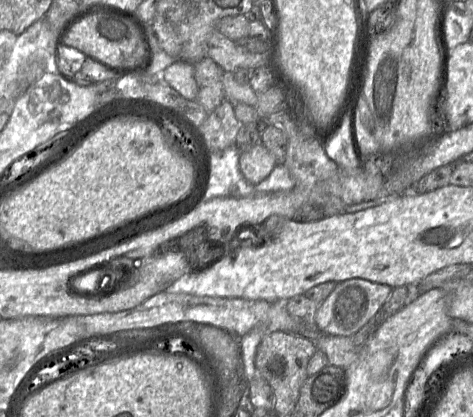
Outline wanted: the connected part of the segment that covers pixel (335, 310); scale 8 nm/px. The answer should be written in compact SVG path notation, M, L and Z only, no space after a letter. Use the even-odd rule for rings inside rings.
M362 278L338 282L334 290L318 307L314 325L323 333L332 336L352 336L373 319L389 298L393 288Z

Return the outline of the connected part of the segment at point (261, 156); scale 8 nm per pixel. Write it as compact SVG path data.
M263 144L240 153L240 172L251 183L257 184L263 181L275 166L276 161L273 155Z

